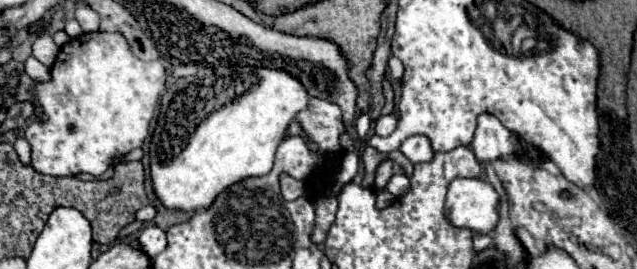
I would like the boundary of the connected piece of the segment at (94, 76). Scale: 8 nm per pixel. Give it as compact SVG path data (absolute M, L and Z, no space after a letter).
M83 33L65 43L51 67L49 81L35 81L31 87L33 103L43 109L45 119L35 121L25 129L25 139L31 145L33 169L41 175L67 177L77 173L103 175L113 157L127 155L143 145L151 117L165 89L165 67L159 61L141 61L127 49L127 39L121 33Z

